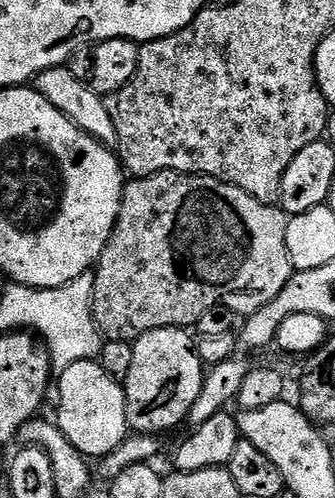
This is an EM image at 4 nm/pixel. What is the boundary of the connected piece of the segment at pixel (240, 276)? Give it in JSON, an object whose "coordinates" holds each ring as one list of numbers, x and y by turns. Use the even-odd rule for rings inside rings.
{"coordinates":[[165,170,159,174,149,174,147,178,131,177,122,188,122,203,118,219,114,225,112,236,99,256,94,276,94,296,90,307,94,313,94,323,103,339,110,342,133,343,140,336,160,328,194,328,197,327,200,316,208,312,208,308,223,306,235,316,255,314,264,304,268,304,288,284,295,272,292,260,288,256,288,215,281,205,261,202,248,192,236,188,227,182,215,178,205,178,203,174,177,174,174,170]]}

